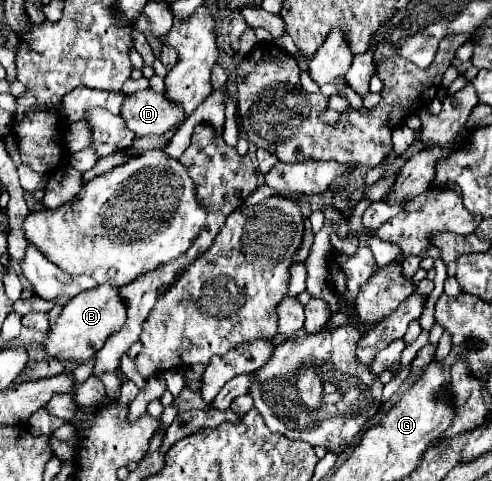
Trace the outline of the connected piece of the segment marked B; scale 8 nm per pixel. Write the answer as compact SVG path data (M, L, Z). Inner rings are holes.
M100 284L92 290L80 292L74 296L62 310L58 322L50 328L46 338L46 352L58 360L78 360L88 362L98 348L102 348L104 340L122 328L126 322L126 300L120 296L120 286L116 284Z

